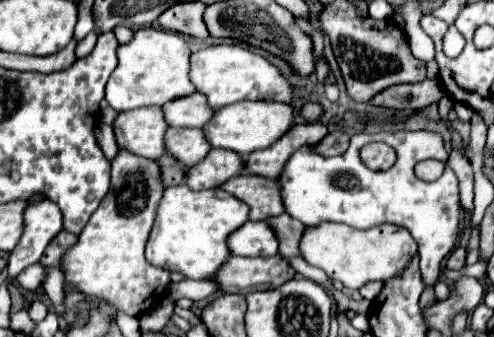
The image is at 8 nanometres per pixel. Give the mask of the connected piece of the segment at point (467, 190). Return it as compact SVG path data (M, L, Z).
M453 134L453 148L451 148L451 156L447 162L457 180L459 180L459 196L461 196L461 206L469 212L473 212L473 170L469 160L461 154L461 138L459 134Z

